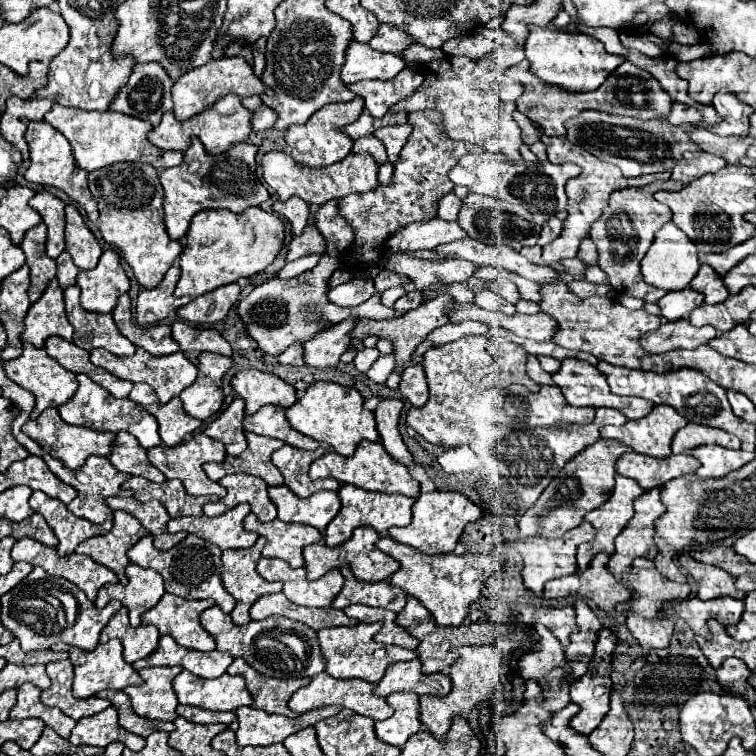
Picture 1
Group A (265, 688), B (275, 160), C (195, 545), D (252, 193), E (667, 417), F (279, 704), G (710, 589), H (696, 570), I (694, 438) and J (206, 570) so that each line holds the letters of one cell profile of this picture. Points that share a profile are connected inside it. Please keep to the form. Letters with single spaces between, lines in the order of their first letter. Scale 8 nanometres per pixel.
A F
B
C J
D
E
G H
I

